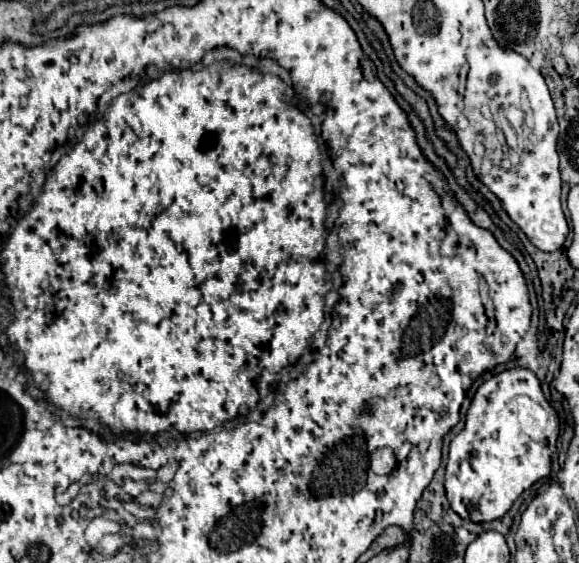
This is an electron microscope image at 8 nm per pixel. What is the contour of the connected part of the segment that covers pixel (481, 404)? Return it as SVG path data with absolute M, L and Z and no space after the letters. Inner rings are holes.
M507 369L477 389L465 415L465 427L449 445L444 487L451 509L467 521L485 523L503 517L525 489L551 471L551 451L547 443L533 441L521 431L517 417L519 395L529 395L545 409L551 409L539 379L529 369Z

